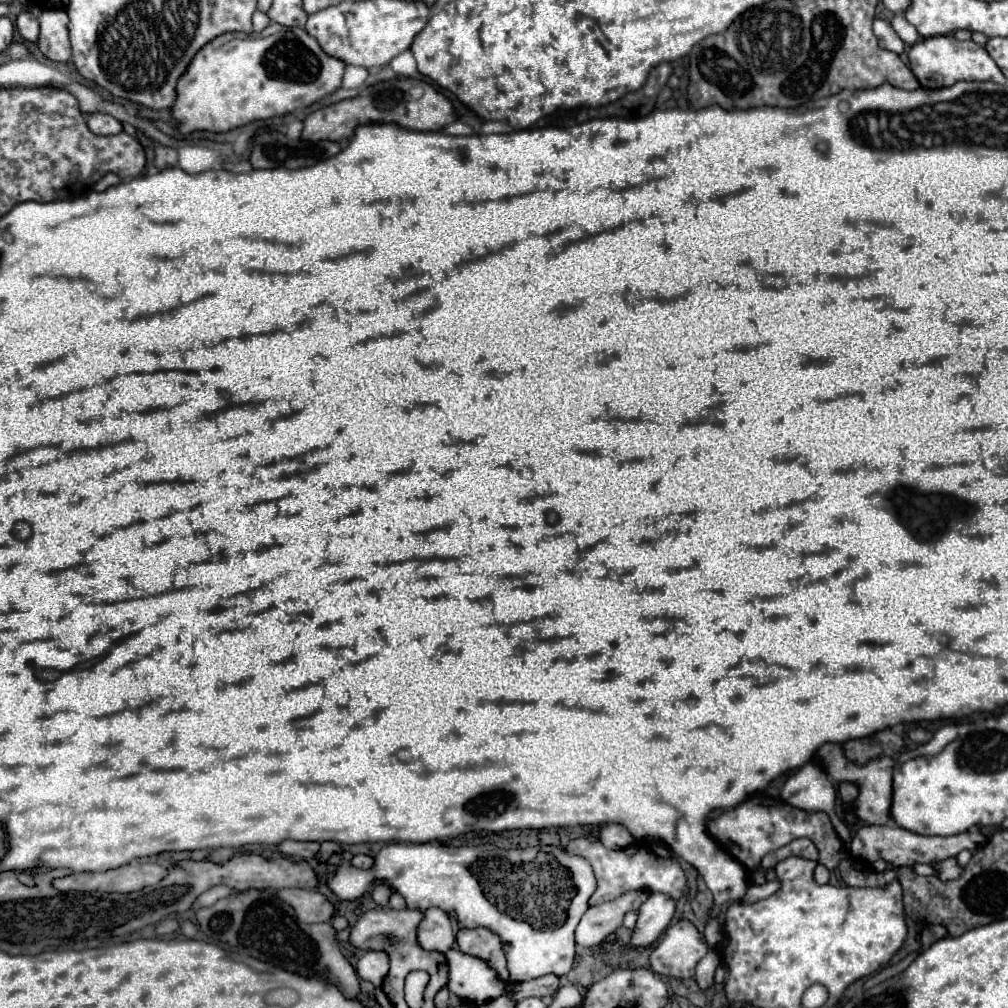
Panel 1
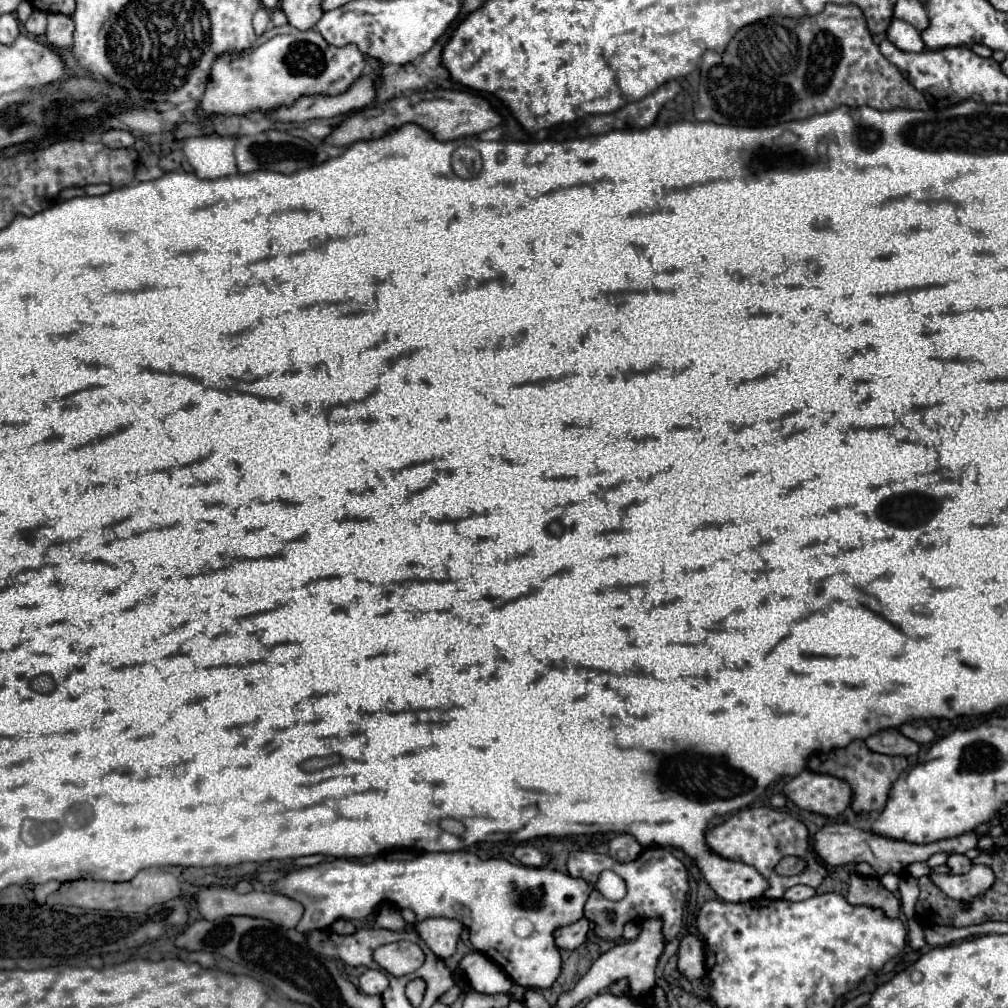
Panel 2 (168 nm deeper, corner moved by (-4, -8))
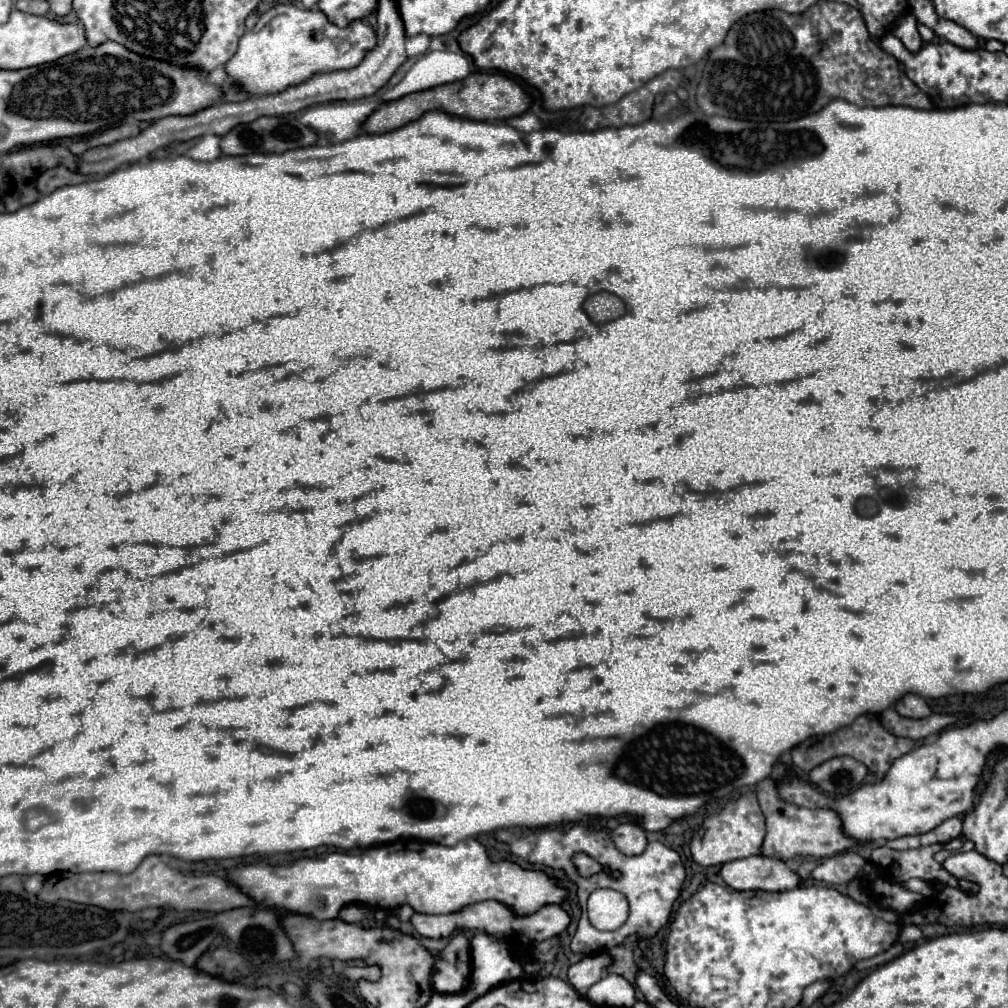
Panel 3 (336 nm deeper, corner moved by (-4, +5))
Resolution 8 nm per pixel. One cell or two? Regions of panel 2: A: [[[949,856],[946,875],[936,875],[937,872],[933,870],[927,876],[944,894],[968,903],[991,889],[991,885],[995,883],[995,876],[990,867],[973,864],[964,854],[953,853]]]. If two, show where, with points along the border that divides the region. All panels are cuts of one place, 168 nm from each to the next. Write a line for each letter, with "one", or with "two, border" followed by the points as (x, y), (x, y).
A: two, border (972, 863), (965, 872), (954, 873), (947, 870)

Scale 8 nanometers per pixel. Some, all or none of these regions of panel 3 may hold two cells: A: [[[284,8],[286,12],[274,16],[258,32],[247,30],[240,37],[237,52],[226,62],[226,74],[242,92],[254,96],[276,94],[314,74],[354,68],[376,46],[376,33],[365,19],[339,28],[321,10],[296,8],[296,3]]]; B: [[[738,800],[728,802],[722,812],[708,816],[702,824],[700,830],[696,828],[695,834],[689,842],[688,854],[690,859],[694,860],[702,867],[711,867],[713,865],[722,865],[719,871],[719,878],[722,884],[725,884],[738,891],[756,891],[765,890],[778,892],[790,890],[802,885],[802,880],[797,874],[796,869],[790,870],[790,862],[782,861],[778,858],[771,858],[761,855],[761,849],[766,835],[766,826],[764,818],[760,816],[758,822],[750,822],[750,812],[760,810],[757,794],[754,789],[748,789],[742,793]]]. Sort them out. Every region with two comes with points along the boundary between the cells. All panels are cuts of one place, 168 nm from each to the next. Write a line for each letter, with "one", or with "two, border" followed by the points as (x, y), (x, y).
A: one
B: two, border (760, 855), (754, 854), (730, 859), (722, 865)

